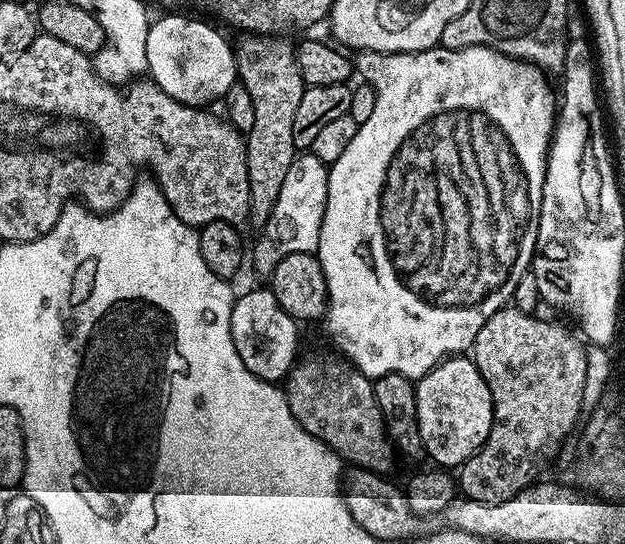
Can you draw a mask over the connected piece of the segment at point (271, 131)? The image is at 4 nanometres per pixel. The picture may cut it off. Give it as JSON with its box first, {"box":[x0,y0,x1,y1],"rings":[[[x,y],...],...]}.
{"box":[234,36,306,228],"rings":[[[244,36],[234,46],[236,76],[254,99],[254,128],[246,136],[248,175],[250,176],[250,222],[256,228],[267,222],[282,180],[298,153],[294,144],[294,112],[306,89],[302,72],[298,72],[296,46],[288,36]]]}

